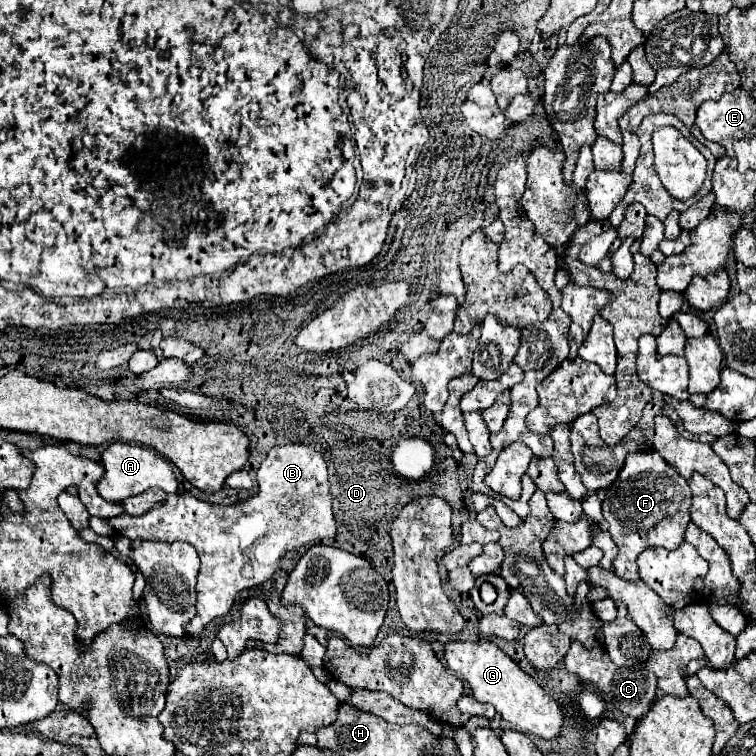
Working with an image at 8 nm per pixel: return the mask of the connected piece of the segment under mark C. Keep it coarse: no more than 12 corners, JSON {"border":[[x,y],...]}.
{"border":[[573,642],[571,674],[593,682],[625,716],[655,702],[657,676],[619,668],[603,648]]}

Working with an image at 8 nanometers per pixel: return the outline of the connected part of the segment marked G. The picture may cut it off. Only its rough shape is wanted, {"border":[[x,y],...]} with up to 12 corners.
{"border":[[493,642],[447,666],[515,730],[555,740],[561,706]]}

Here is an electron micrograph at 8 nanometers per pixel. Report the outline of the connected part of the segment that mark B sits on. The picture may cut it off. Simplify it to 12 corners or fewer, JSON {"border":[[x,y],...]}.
{"border":[[269,450],[257,496],[171,494],[109,524],[189,542],[199,636],[279,560],[337,534],[323,456]]}

